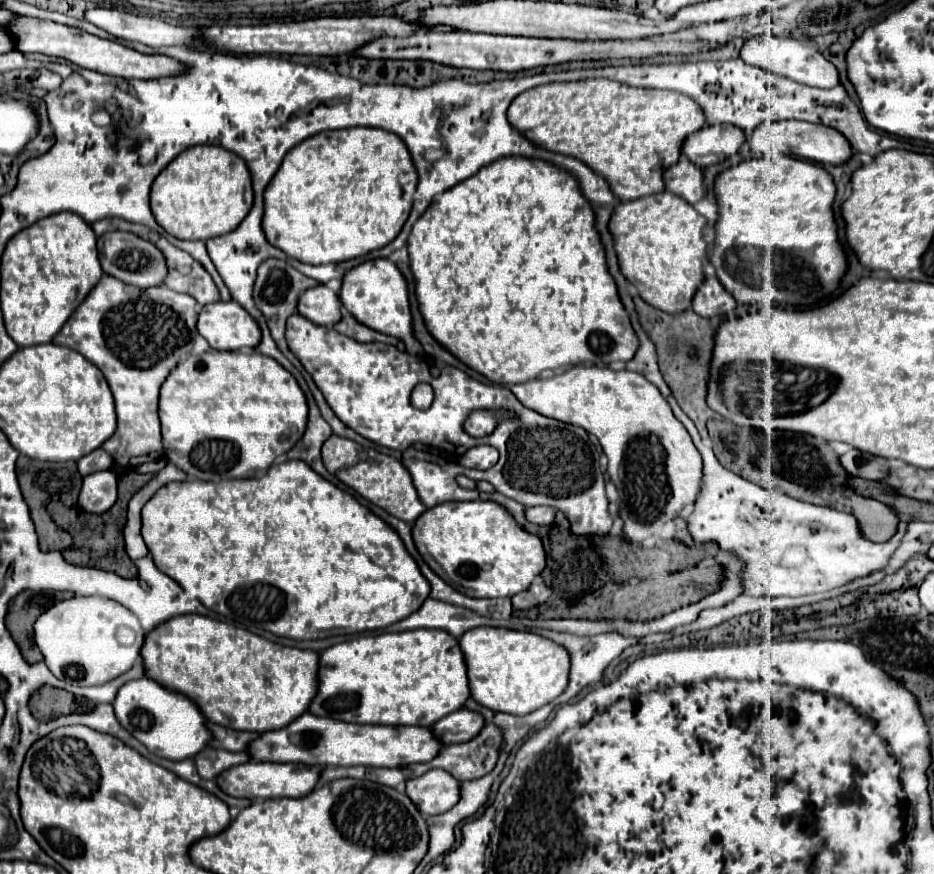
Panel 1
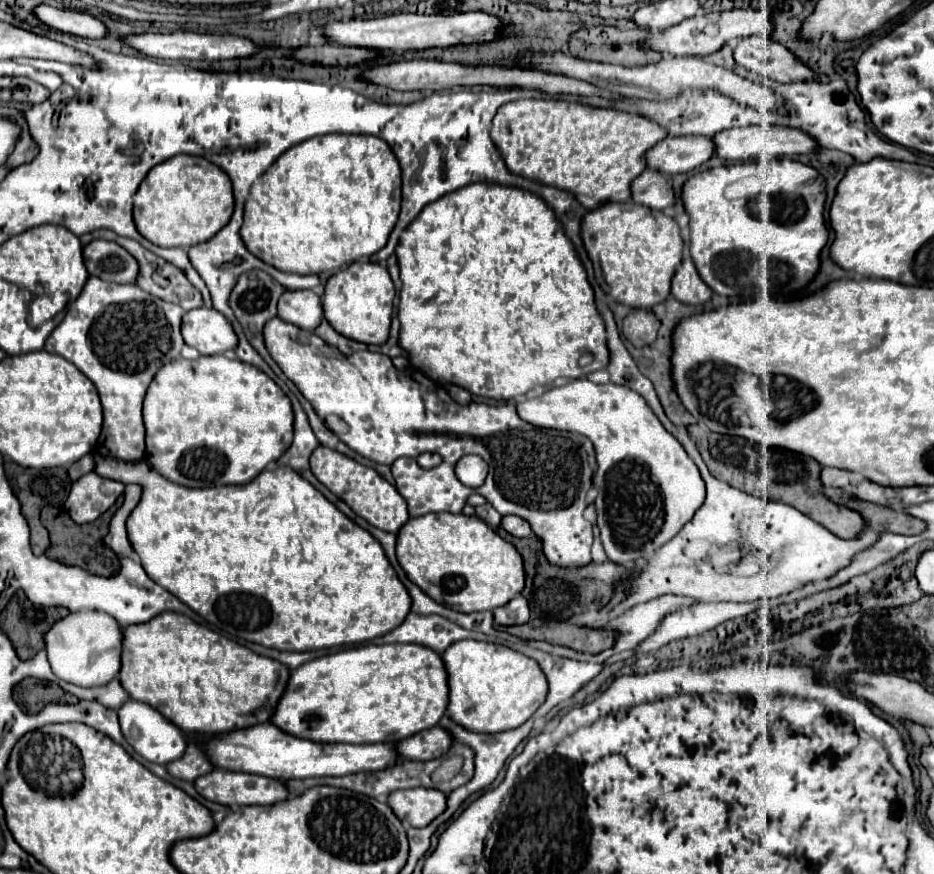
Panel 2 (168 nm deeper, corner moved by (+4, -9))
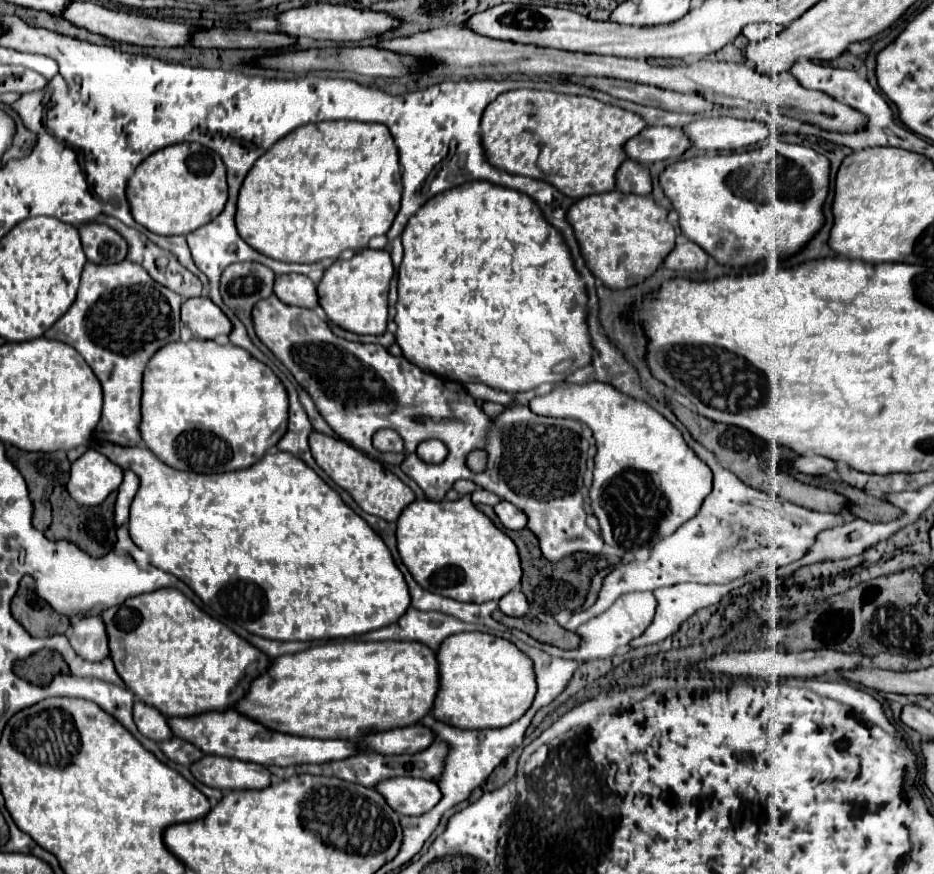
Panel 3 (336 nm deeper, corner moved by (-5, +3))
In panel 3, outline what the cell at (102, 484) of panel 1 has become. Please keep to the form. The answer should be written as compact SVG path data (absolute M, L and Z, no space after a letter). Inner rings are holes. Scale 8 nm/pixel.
M89 447L83 457L73 461L67 491L79 505L95 507L101 505L121 481L123 469Z

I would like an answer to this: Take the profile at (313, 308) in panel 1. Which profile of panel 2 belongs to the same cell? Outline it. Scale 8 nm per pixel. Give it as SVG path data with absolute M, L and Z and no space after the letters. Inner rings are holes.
M284 291L278 299L278 317L286 323L314 331L320 325L320 297L314 291Z

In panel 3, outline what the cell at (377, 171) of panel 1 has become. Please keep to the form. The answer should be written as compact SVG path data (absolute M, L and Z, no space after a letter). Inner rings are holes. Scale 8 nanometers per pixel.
M323 121L323 123L311 123L303 125L295 131L291 131L287 137L279 139L257 163L255 167L247 173L245 183L239 191L239 203L237 203L237 215L235 223L239 229L239 235L243 237L245 243L249 243L253 249L261 251L267 257L273 257L277 261L285 263L317 263L325 257L337 259L345 249L363 249L369 245L371 237L385 235L391 229L391 223L395 215L399 213L399 203L401 203L401 193L403 193L403 183L401 183L401 167L399 167L399 151L397 145L385 125L379 123L361 123L361 121Z

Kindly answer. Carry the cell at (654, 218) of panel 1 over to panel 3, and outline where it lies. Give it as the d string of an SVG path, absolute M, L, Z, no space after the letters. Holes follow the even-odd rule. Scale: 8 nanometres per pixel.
M613 189L609 193L599 193L599 195L587 195L579 199L567 213L567 219L575 229L575 237L581 245L581 253L587 261L587 267L597 279L601 279L611 289L627 289L647 281L665 261L667 253L673 251L677 239L675 227L667 221L667 209L657 205L651 197L627 195L619 189Z

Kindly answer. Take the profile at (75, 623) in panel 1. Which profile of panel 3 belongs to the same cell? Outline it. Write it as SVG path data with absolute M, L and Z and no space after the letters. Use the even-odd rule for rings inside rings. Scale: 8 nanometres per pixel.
M85 615L71 627L69 643L73 651L91 663L99 663L109 657L107 647L107 631L103 627L101 615Z

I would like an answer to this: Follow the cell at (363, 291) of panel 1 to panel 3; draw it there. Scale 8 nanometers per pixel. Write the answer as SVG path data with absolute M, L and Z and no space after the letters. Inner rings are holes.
M363 249L355 253L351 259L337 259L323 275L317 285L319 305L327 313L327 317L359 335L381 335L387 331L387 309L389 309L389 283L393 279L393 263L391 255L375 249Z

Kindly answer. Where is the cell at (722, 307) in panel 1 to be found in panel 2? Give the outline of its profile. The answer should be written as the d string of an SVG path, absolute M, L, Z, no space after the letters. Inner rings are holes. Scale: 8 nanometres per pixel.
M684 259L678 265L678 271L672 277L672 295L678 301L690 303L690 305L702 305L702 303L710 301L712 291L700 279L700 275L698 275L692 259Z

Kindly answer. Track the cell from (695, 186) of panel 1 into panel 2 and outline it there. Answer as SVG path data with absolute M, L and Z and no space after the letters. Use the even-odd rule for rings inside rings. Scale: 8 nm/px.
M644 169L632 183L630 183L630 191L632 191L632 201L650 209L658 209L664 211L672 205L672 189L668 185L668 177L652 171L652 169Z

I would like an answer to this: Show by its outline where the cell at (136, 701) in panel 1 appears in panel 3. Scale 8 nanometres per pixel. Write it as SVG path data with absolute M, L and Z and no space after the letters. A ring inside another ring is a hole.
M135 701L133 719L135 719L137 729L147 739L161 743L161 741L167 741L173 737L173 731L169 727L167 719L163 715L159 715L159 711L155 711L155 707L147 707L147 703L143 703L143 701Z

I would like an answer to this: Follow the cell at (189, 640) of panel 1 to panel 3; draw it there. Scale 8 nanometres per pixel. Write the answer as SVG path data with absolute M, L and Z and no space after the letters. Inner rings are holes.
M159 589L147 595L131 597L127 603L119 605L117 611L115 607L103 611L103 621L117 673L139 701L157 707L167 717L193 717L205 711L231 709L247 695L249 683L253 683L253 679L265 673L271 665L271 657L239 637L221 621L201 611L177 589Z

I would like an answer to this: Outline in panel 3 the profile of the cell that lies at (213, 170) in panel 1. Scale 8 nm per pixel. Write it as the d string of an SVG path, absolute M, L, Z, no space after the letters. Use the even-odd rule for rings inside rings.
M177 143L153 153L127 183L127 199L135 221L157 235L187 235L207 225L223 211L227 195L223 159L199 143Z

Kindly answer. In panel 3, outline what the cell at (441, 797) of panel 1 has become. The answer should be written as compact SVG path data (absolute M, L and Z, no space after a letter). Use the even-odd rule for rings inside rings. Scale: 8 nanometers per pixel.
M395 777L377 785L379 793L399 815L423 815L431 811L443 797L435 781Z

